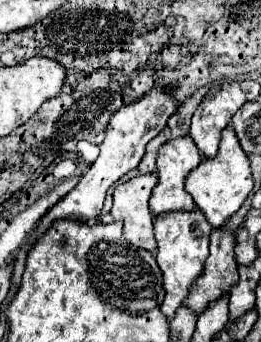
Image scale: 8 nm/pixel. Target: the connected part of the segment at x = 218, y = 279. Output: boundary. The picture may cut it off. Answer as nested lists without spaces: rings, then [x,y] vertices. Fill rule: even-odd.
[[[214,229],[210,235],[210,255],[204,265],[204,273],[192,285],[190,295],[184,299],[184,305],[200,315],[212,301],[230,293],[230,287],[238,283],[238,263],[234,259],[236,237]]]

